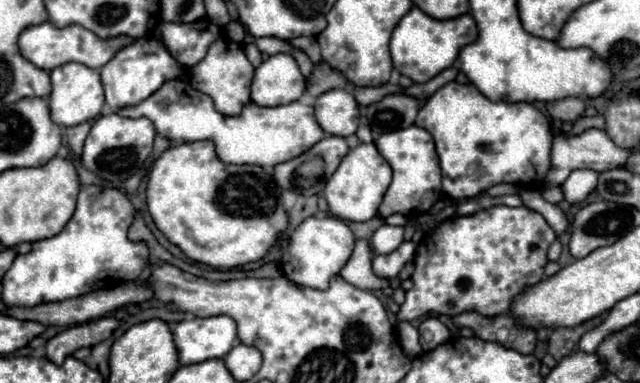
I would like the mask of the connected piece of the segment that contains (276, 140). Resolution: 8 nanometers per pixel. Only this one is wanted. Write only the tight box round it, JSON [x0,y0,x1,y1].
[118,79,324,169]

